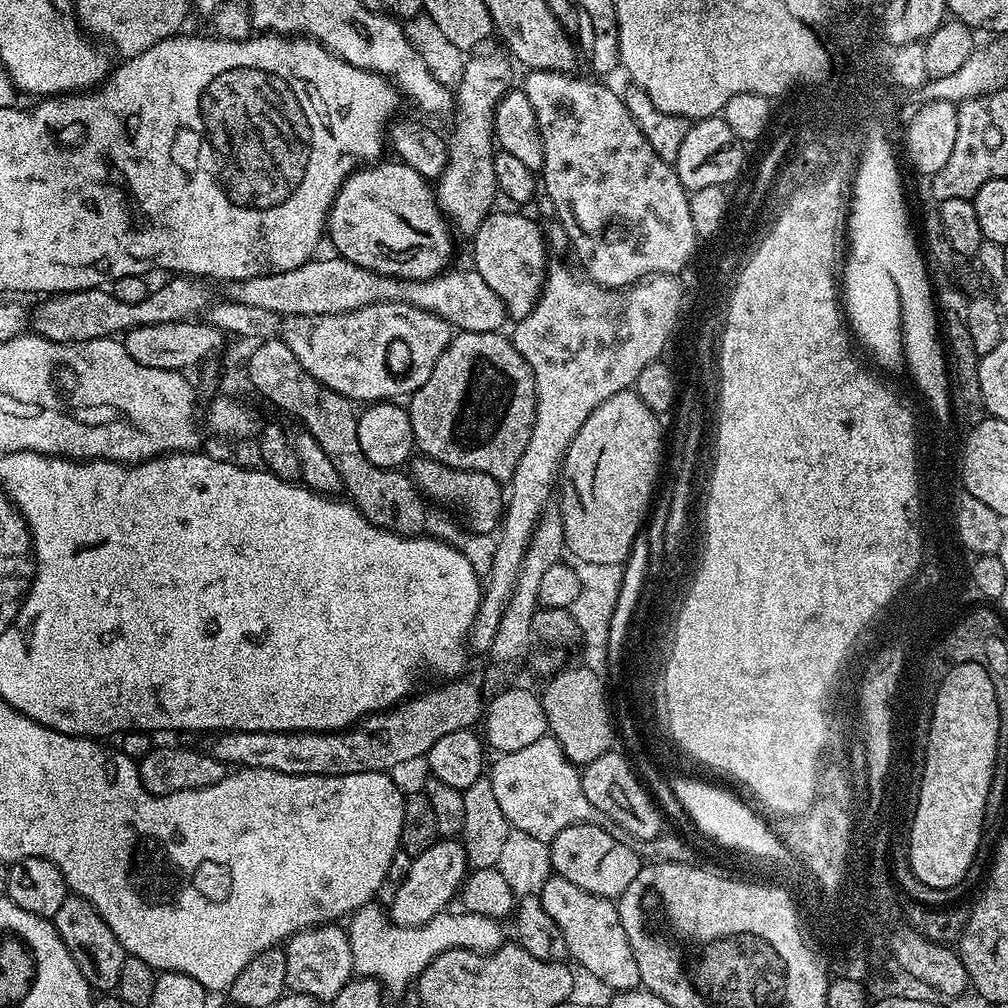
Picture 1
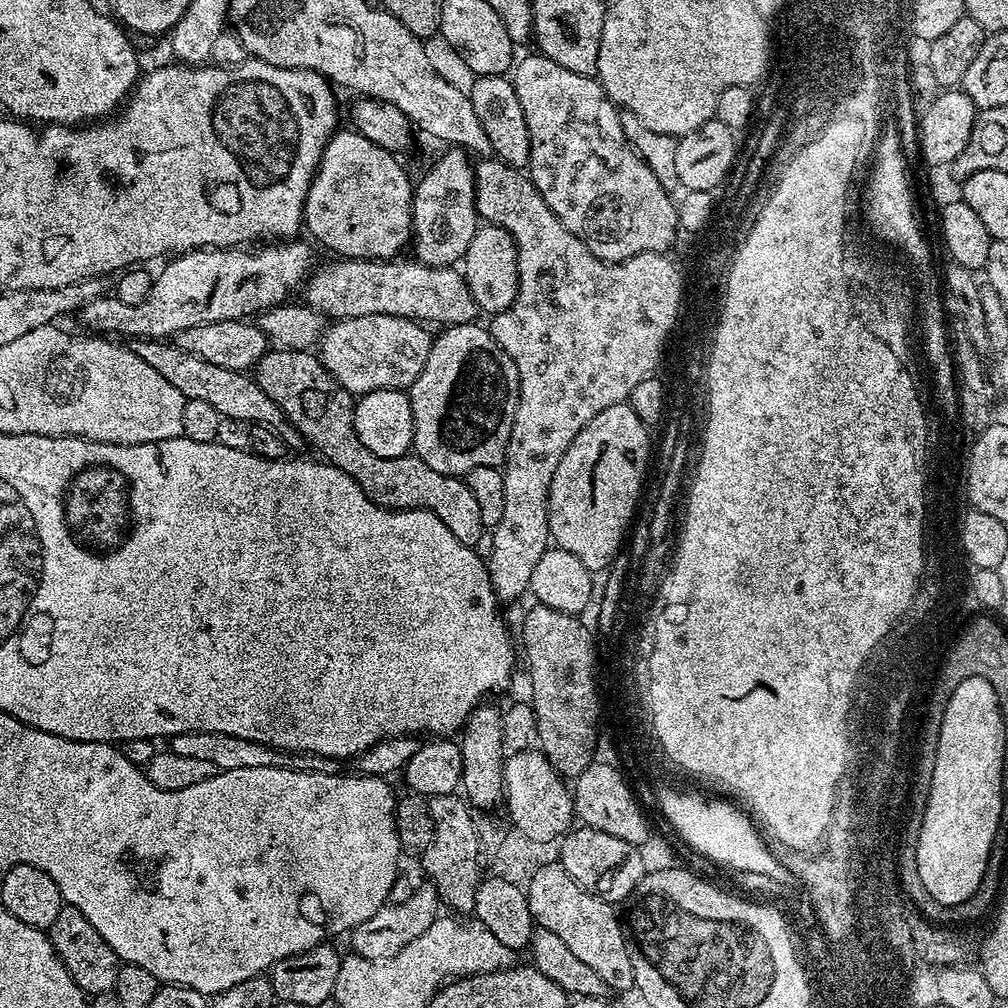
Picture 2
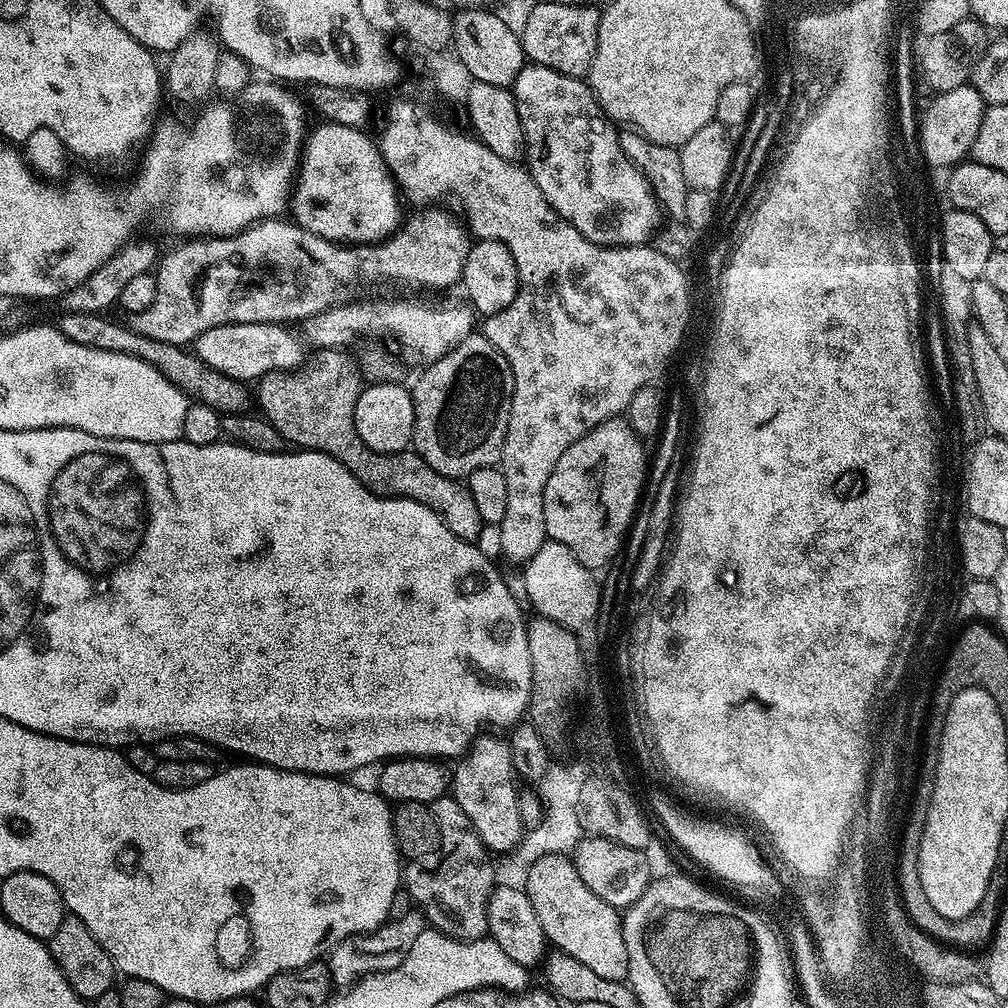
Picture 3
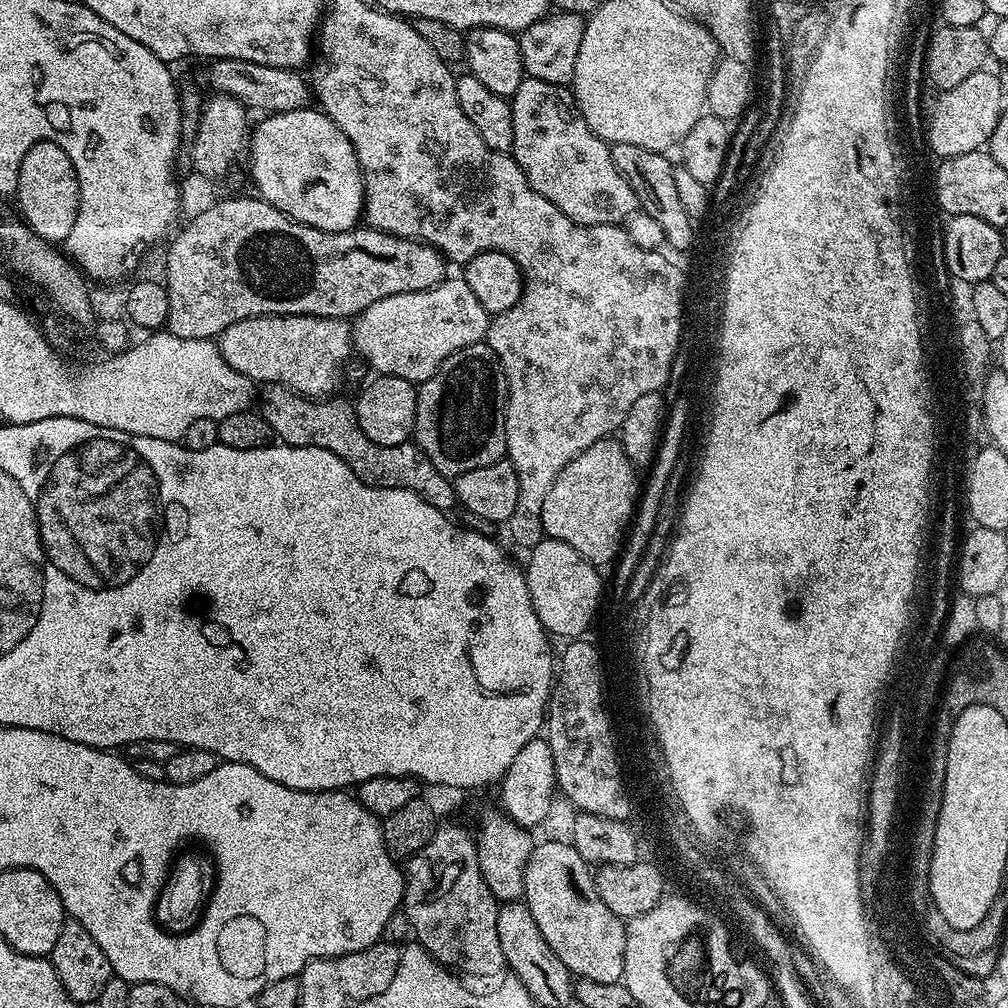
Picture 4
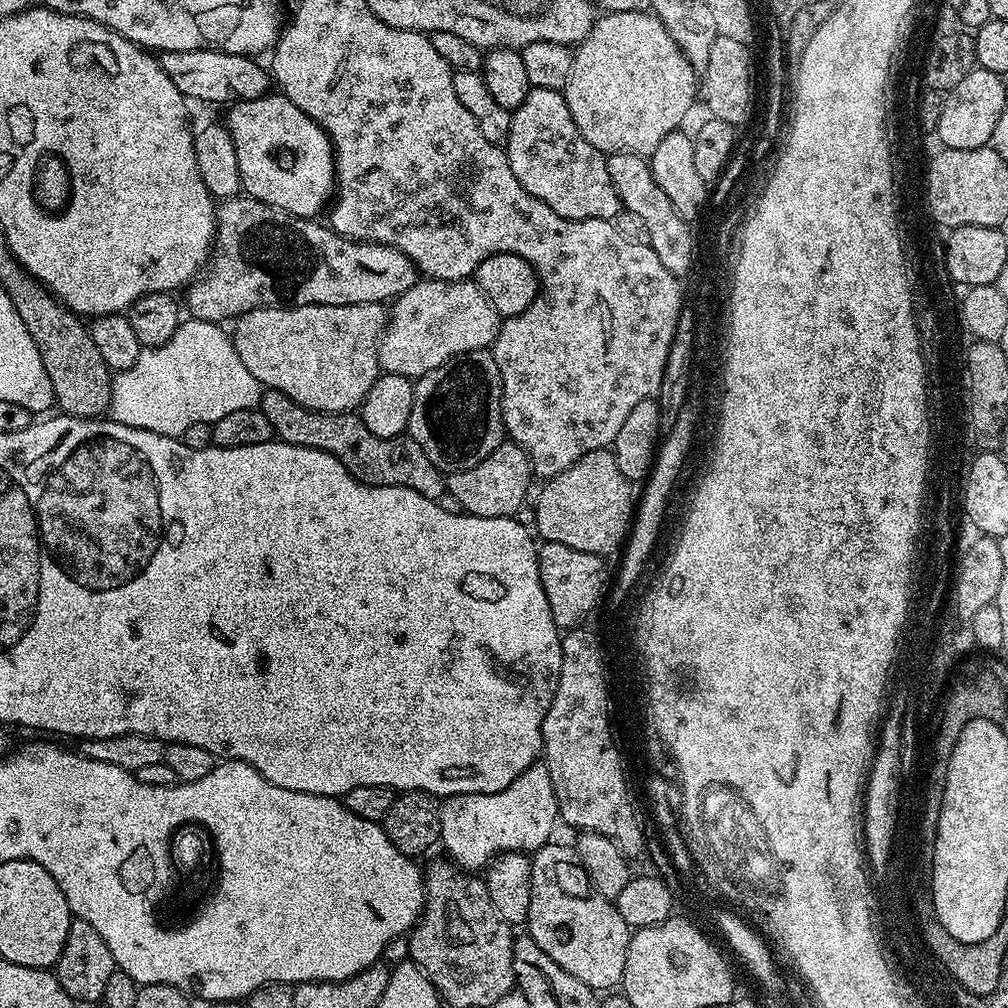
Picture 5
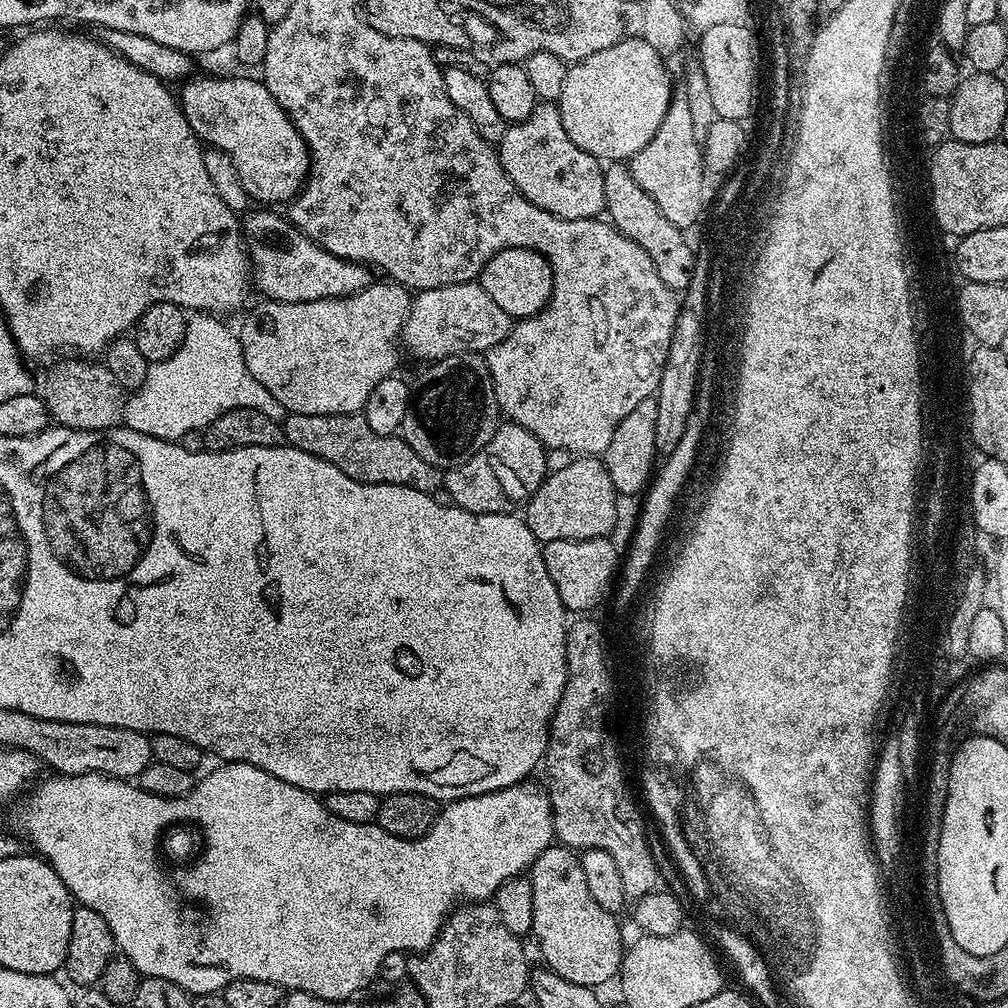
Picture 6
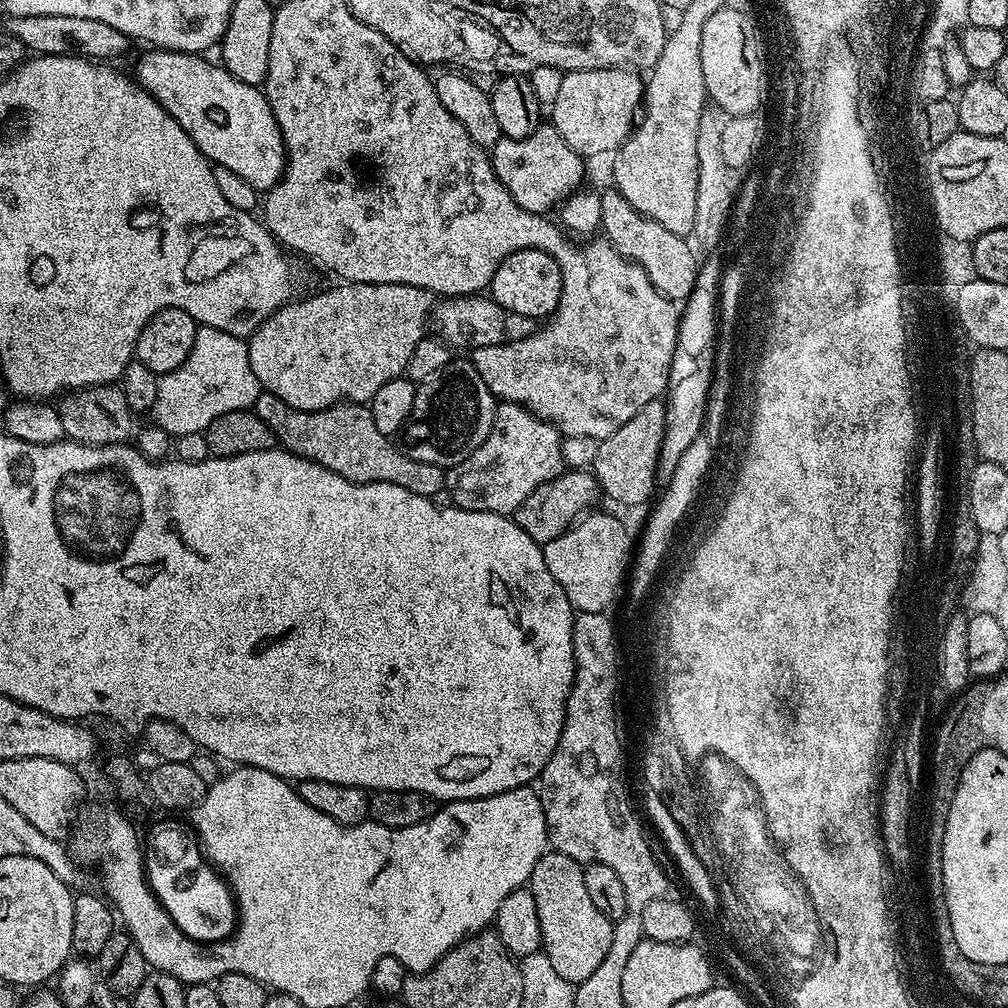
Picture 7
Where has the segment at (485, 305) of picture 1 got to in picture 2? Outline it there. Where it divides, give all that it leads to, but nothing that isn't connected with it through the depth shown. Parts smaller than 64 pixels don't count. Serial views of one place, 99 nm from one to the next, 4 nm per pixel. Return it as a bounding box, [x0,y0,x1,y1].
[306,258,478,326]

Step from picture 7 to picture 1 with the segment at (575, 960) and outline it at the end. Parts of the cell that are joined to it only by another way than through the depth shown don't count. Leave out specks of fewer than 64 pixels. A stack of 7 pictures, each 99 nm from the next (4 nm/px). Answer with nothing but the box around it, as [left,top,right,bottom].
[538,874,641,994]

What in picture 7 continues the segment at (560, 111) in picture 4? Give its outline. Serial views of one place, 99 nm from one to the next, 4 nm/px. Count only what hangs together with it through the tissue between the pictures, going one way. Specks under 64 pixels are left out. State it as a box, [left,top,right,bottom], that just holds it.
[490,122,585,213]

